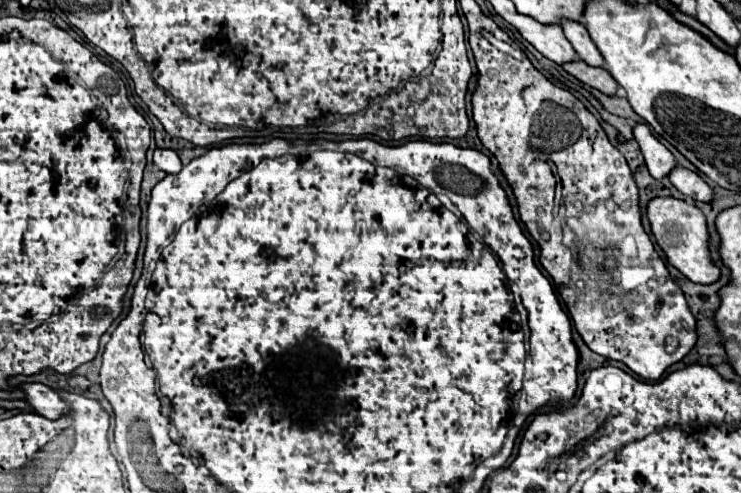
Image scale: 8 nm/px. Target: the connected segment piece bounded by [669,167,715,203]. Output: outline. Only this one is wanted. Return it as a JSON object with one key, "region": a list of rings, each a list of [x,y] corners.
{"region":[[[675,167],[675,171],[669,175],[669,179],[677,191],[681,191],[685,197],[691,197],[693,201],[711,203],[715,199],[713,189],[695,171],[689,171],[685,167]]]}

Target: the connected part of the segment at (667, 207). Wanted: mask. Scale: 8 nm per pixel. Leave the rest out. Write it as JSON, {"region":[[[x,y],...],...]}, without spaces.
{"region":[[[657,197],[649,203],[647,217],[651,221],[651,229],[653,229],[653,235],[659,243],[659,247],[663,249],[663,253],[667,255],[667,259],[673,267],[677,267],[693,283],[711,285],[711,283],[719,281],[721,271],[717,269],[717,265],[713,263],[711,253],[709,253],[707,219],[701,209],[697,209],[695,205],[689,205],[683,199]]]}

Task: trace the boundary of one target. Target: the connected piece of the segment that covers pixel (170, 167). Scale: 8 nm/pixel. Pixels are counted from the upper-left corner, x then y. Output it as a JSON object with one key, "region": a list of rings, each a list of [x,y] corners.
{"region":[[[155,149],[153,163],[163,169],[165,173],[179,173],[181,171],[181,159],[173,149]]]}

